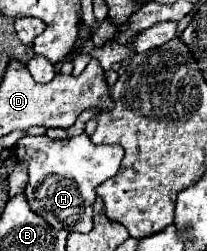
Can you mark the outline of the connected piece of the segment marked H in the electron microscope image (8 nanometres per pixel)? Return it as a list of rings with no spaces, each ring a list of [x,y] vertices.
[[[86,134],[64,140],[50,140],[48,136],[24,136],[18,142],[18,160],[28,164],[28,186],[24,190],[30,208],[42,216],[54,230],[90,232],[92,204],[96,200],[96,186],[112,178],[124,158],[122,146],[96,146]]]

